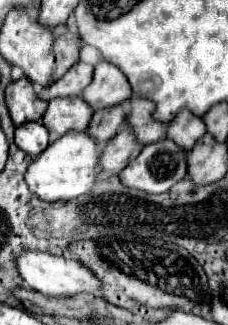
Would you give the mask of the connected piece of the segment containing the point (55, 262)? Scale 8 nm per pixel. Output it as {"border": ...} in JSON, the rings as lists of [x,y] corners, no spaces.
{"border":[[[31,251],[31,253],[19,255],[17,257],[17,269],[19,269],[19,275],[23,277],[23,281],[27,283],[29,289],[39,291],[39,293],[49,295],[49,297],[73,297],[73,295],[79,295],[79,293],[99,295],[99,289],[101,289],[99,277],[93,275],[91,269],[85,267],[81,261],[57,257],[57,255],[51,255],[51,253]]]}

